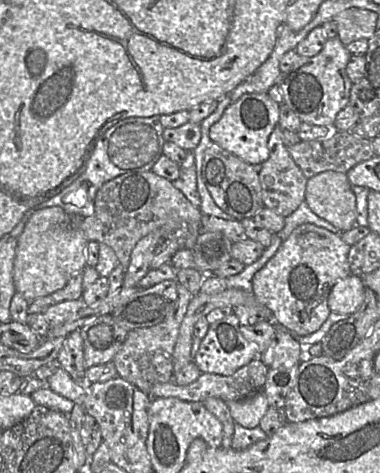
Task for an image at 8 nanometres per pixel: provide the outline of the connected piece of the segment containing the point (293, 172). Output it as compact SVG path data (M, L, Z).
M276 126L268 139L269 157L259 168L259 181L262 189L264 207L286 218L304 201L308 179L296 165L283 144L284 130Z

